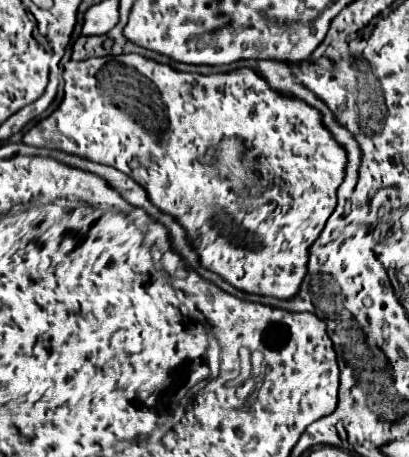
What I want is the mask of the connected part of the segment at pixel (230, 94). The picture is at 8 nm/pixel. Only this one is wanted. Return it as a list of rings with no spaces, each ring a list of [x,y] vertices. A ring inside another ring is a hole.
[[[122,54],[122,56],[102,56],[102,58],[88,58],[82,62],[74,62],[70,60],[64,66],[64,100],[60,102],[60,106],[44,120],[40,120],[34,128],[30,128],[24,134],[24,142],[30,146],[42,146],[42,148],[54,148],[54,150],[64,150],[68,154],[78,154],[82,158],[100,162],[100,164],[110,164],[114,168],[120,168],[122,172],[130,174],[132,178],[136,178],[150,194],[150,200],[162,210],[162,212],[172,212],[172,216],[180,216],[182,212],[186,212],[188,208],[192,208],[192,246],[200,256],[200,262],[220,274],[222,278],[226,278],[232,286],[250,292],[250,294],[262,294],[262,296],[276,296],[276,298],[292,298],[298,292],[300,282],[306,276],[306,264],[308,264],[308,248],[312,246],[312,242],[318,238],[318,234],[322,232],[328,216],[334,212],[336,208],[336,190],[344,180],[344,172],[346,172],[346,152],[344,148],[332,138],[332,134],[322,126],[320,120],[320,112],[314,110],[312,106],[304,104],[302,100],[296,100],[292,96],[282,96],[278,92],[274,92],[256,72],[252,72],[250,68],[240,68],[234,72],[226,72],[226,74],[184,74],[184,72],[176,72],[166,64],[158,64],[152,62],[140,54]],[[218,146],[218,162],[220,168],[216,164],[206,164],[202,158],[206,156],[208,148],[216,148]],[[255,167],[260,167],[260,172],[255,172]]]

